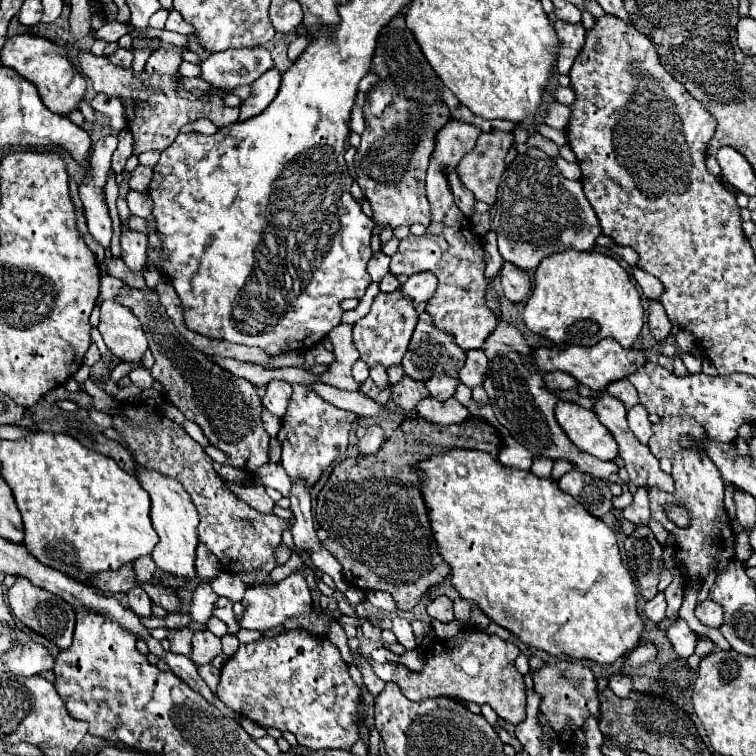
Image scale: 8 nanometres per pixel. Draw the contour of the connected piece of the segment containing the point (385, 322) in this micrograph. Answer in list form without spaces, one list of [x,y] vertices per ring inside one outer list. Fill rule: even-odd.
[[[395,290],[391,294],[379,294],[369,310],[369,314],[353,324],[353,338],[355,346],[361,354],[361,360],[367,362],[367,366],[383,364],[385,368],[393,364],[401,364],[403,352],[407,352],[407,344],[411,340],[411,332],[417,324],[417,312],[411,300],[403,296],[401,290]]]

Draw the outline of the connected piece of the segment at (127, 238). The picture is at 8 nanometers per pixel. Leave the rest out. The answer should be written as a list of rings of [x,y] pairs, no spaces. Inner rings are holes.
[[[123,230],[121,232],[121,258],[131,270],[145,272],[147,264],[147,234],[137,230]]]

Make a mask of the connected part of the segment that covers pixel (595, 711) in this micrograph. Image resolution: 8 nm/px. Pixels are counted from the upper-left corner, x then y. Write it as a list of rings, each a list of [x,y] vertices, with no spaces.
[[[557,660],[557,662],[545,662],[541,668],[531,670],[533,676],[533,688],[541,694],[541,714],[547,718],[549,726],[555,730],[557,738],[565,744],[571,742],[577,728],[583,728],[585,720],[589,716],[601,718],[599,712],[599,700],[597,700],[597,682],[593,672],[577,662],[577,660]]]

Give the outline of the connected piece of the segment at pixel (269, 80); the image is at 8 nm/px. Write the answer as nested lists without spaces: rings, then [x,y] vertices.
[[[271,68],[271,72],[265,72],[259,80],[255,80],[255,84],[251,84],[251,96],[241,104],[239,120],[249,120],[261,114],[273,102],[273,96],[277,96],[279,82],[281,72],[277,68]]]

